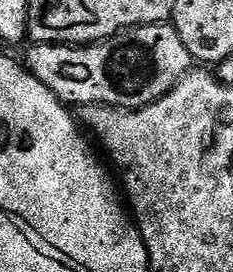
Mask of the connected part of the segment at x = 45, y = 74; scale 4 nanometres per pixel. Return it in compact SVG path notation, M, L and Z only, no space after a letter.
M161 24L158 26L131 26L129 30L122 30L120 33L112 38L106 39L104 42L89 42L86 46L65 46L59 42L37 42L29 45L29 47L28 62L26 61L26 68L28 71L38 80L42 80L42 84L46 84L46 88L50 88L50 92L57 94L60 97L61 102L71 104L76 108L82 106L118 106L122 110L140 110L143 106L154 104L162 96L169 94L169 92L189 74L194 66L192 54L186 48L186 44L182 44L182 36L178 36L175 26L171 24Z

